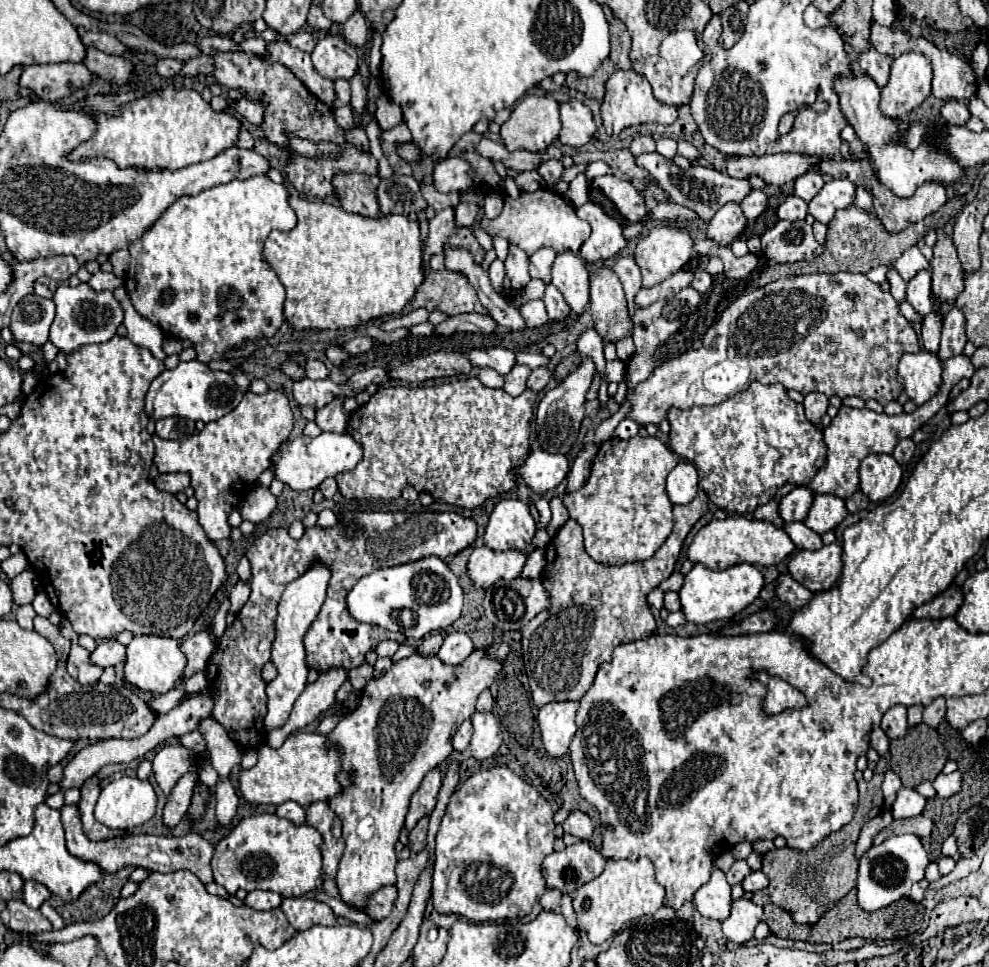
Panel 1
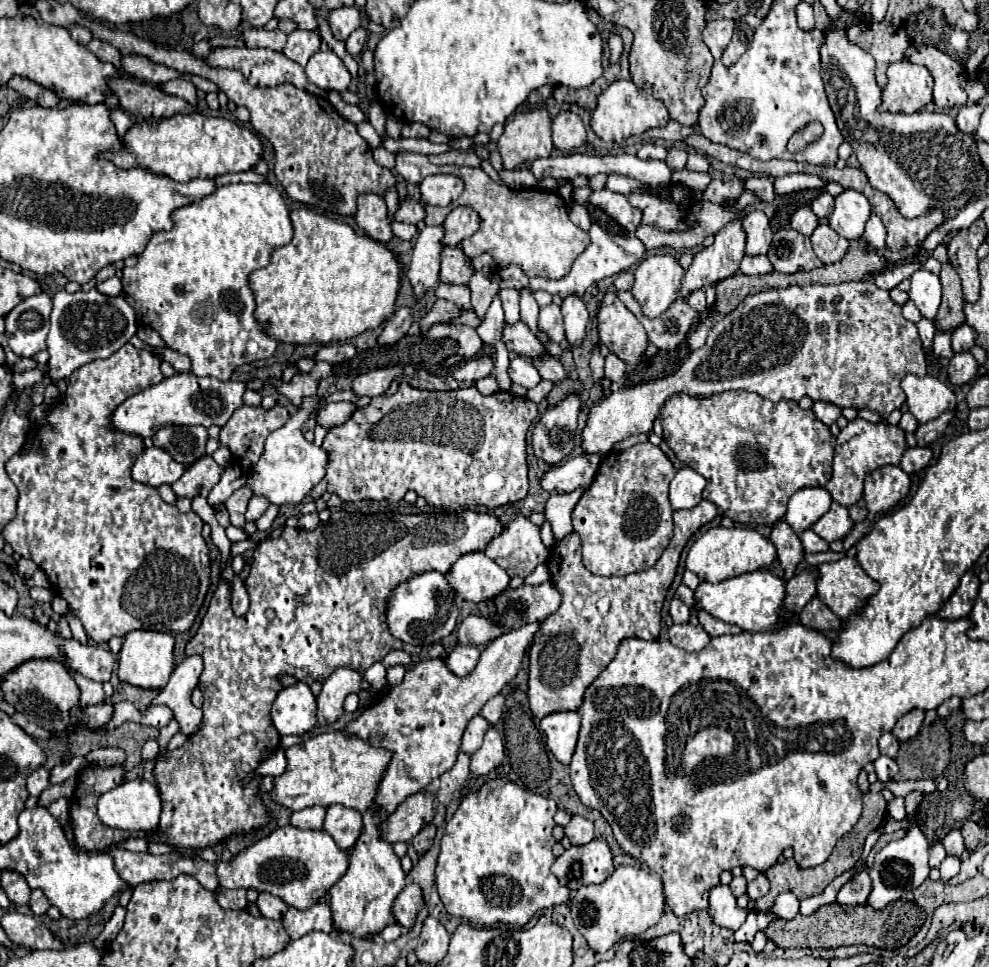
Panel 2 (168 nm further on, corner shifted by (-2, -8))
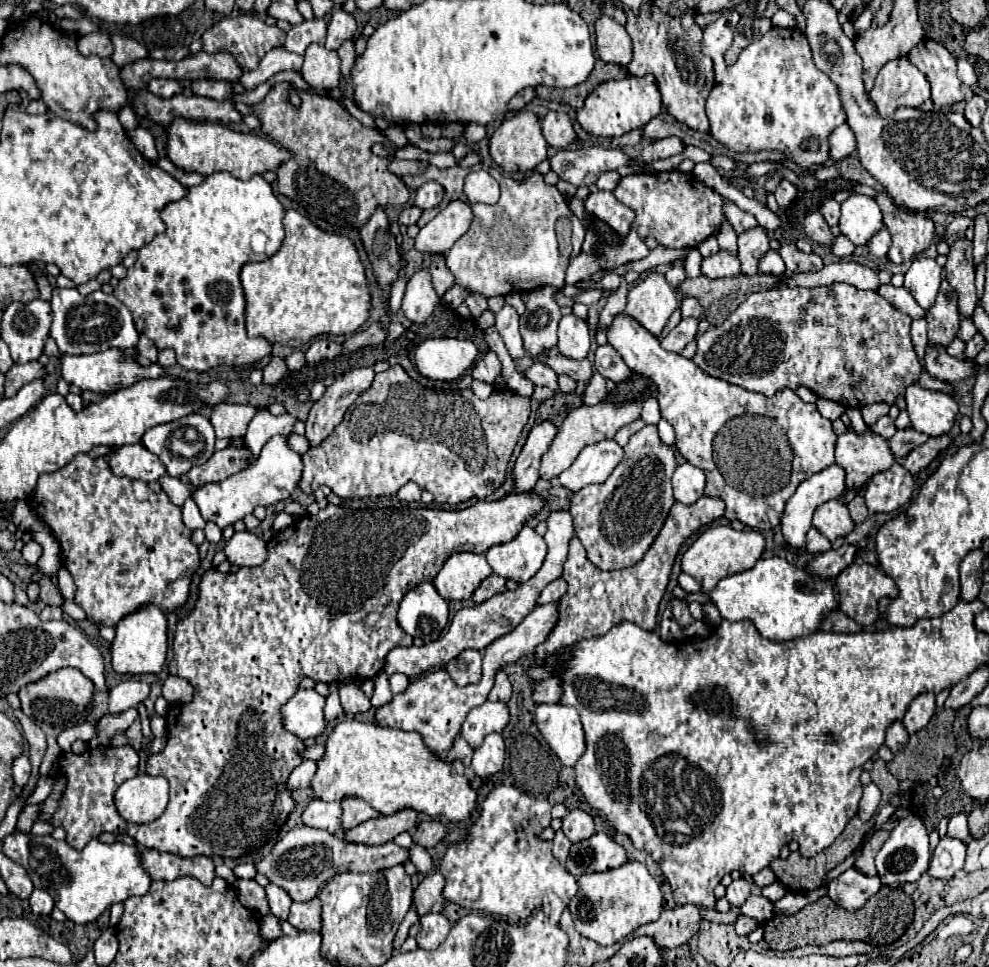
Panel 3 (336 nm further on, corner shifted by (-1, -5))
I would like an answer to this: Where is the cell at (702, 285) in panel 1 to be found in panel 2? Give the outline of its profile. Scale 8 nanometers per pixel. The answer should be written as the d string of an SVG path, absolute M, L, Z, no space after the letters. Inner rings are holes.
M704 290L692 292L692 296L688 296L688 304L690 304L696 312L706 310L706 294L704 294Z

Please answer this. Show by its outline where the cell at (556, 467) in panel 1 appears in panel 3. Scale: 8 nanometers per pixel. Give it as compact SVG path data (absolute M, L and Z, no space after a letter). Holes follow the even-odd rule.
M599 441L595 445L585 447L575 463L559 475L559 483L573 493L581 491L585 485L603 483L617 463L623 459L623 449L611 441Z

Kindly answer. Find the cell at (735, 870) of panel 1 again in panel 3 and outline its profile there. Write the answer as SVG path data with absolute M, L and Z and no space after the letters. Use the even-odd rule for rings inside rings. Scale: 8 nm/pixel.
M741 877L741 879L737 879L737 881L733 881L729 887L727 887L727 899L729 899L729 903L731 903L731 907L741 907L743 903L745 903L745 899L751 895L751 887L749 887L749 883Z

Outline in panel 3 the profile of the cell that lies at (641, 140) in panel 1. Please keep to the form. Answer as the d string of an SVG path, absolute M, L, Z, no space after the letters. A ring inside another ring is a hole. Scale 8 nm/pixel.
M667 137L667 139L659 139L659 141L651 141L643 151L641 151L641 159L647 163L653 163L657 159L665 159L671 155L677 155L685 149L683 141L677 137Z

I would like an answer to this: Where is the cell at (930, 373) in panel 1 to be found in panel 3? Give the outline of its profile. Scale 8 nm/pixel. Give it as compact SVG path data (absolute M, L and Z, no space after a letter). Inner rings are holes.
M911 383L905 393L907 413L917 431L931 437L947 433L957 415L957 403L943 391L923 389L919 383Z

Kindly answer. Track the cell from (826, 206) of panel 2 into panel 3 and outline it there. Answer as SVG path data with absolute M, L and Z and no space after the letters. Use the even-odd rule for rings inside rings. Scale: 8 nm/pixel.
M827 199L819 211L831 227L835 227L839 223L839 203L835 199Z

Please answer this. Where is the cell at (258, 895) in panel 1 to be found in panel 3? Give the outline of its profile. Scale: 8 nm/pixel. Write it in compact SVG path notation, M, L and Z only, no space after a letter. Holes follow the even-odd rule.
M271 883L265 887L265 893L267 893L267 901L269 901L269 907L271 907L271 913L275 917L279 917L279 919L287 919L289 907L293 903L291 897L283 889L279 889L277 885L271 885Z

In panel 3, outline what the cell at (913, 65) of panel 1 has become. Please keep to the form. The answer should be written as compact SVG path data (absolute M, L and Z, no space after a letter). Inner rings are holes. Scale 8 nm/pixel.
M899 57L883 65L869 97L883 117L891 117L901 105L921 107L931 99L931 89L927 77L907 57Z

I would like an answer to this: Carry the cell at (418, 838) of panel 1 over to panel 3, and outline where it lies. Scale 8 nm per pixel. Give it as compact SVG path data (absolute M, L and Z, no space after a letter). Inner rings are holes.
M441 821L419 823L415 827L415 831L411 831L411 837L413 837L413 843L417 843L425 849L431 849L445 837L445 825Z

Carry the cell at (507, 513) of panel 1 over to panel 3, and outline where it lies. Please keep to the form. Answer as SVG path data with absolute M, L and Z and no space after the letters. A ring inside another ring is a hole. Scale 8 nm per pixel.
M525 523L515 539L493 545L485 557L497 575L525 583L541 569L545 553L547 545L543 537Z

